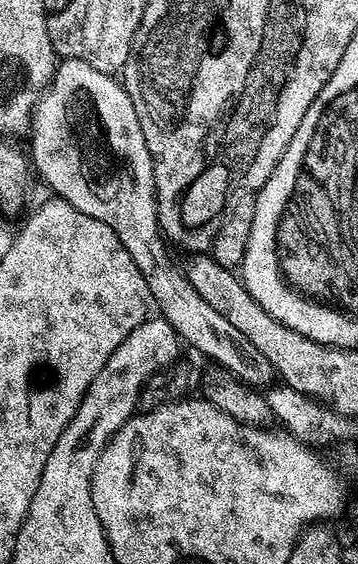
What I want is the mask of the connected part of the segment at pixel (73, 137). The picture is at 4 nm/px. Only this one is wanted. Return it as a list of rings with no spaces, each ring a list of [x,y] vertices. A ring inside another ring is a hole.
[[[60,59],[54,78],[35,103],[30,136],[29,160],[37,176],[55,191],[52,193],[56,197],[69,202],[69,206],[77,206],[81,214],[105,222],[121,238],[121,246],[129,250],[129,258],[137,262],[137,270],[145,278],[148,297],[154,307],[159,307],[158,315],[175,327],[180,341],[216,360],[223,367],[220,369],[250,386],[270,385],[277,375],[269,358],[193,290],[180,265],[178,268],[171,264],[168,241],[159,231],[159,204],[155,201],[149,146],[145,146],[137,110],[133,110],[122,83],[114,75],[93,70],[89,62]]]

